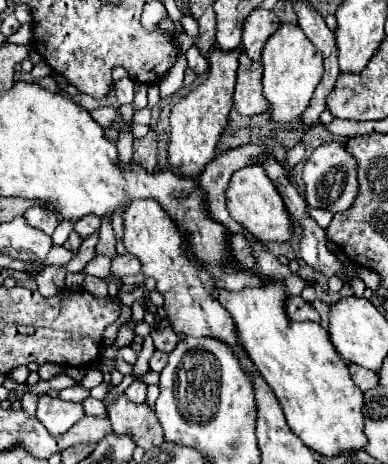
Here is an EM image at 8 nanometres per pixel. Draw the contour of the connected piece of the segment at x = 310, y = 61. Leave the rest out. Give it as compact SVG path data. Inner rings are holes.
M280 23L280 29L266 41L262 49L262 65L264 65L264 97L270 101L272 119L284 127L300 117L304 109L310 105L312 93L322 77L322 53L304 37L304 31L298 23Z

